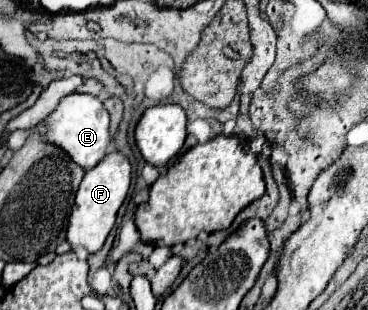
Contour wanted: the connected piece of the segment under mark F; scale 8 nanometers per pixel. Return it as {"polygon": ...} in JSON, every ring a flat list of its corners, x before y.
{"polygon":[[120,151,110,153,110,157,104,157,104,161,100,161,100,165,86,171,74,199,70,225,66,233,66,239,72,243,72,247,80,245,88,253,96,253,102,249,110,229,114,227,116,213,128,195,130,181,132,181,132,167,130,167,130,161]]}

